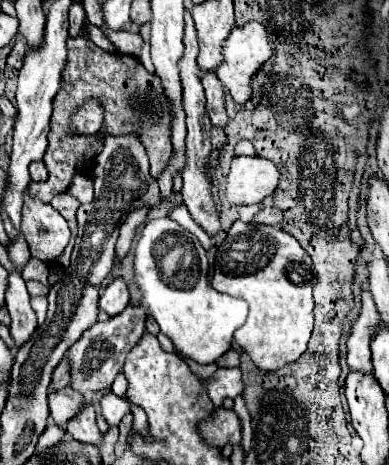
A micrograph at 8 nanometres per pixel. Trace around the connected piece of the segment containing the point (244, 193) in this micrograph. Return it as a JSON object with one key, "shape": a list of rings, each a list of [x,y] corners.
{"shape":[[[235,157],[227,175],[227,201],[233,205],[261,203],[275,191],[279,175],[277,165],[265,157]]]}

